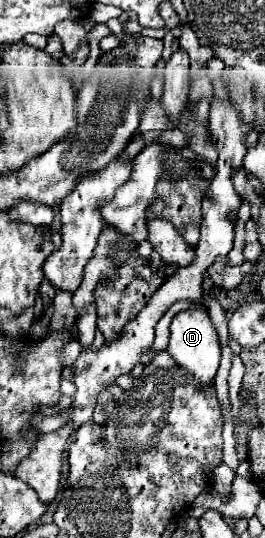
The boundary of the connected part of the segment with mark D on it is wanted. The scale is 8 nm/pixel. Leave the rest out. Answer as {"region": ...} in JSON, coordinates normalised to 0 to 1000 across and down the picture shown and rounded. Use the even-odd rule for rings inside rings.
{"region":[[[717,571],[702,578],[679,578],[657,586],[649,604],[642,604],[642,638],[626,649],[649,667],[717,690],[717,697],[755,712],[755,716],[800,716],[823,675],[830,675],[830,638],[823,638],[823,619],[808,604],[792,600],[792,589],[777,582],[777,571]]]}

